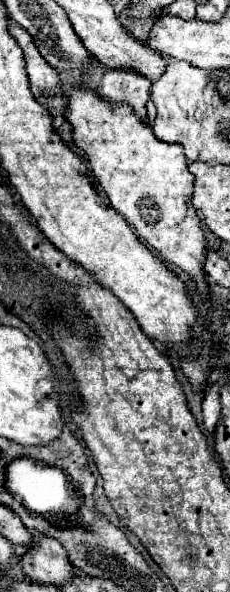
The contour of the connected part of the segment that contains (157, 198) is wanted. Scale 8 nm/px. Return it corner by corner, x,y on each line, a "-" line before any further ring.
74,88
68,96
68,122
74,128
74,144
80,150
82,158
88,162
88,170
94,180
98,180
100,188
106,192
110,206
124,216
124,220
134,228
136,236
142,238
156,254
170,266
186,272
196,282
196,292
204,298
210,296
210,288
204,272
204,256
206,256
206,238
200,228
200,220
196,216
196,208
192,206
192,174
188,170
188,160
184,156
182,146
160,142
150,126
144,126
132,110
116,106
116,110
108,108
106,102
92,90

